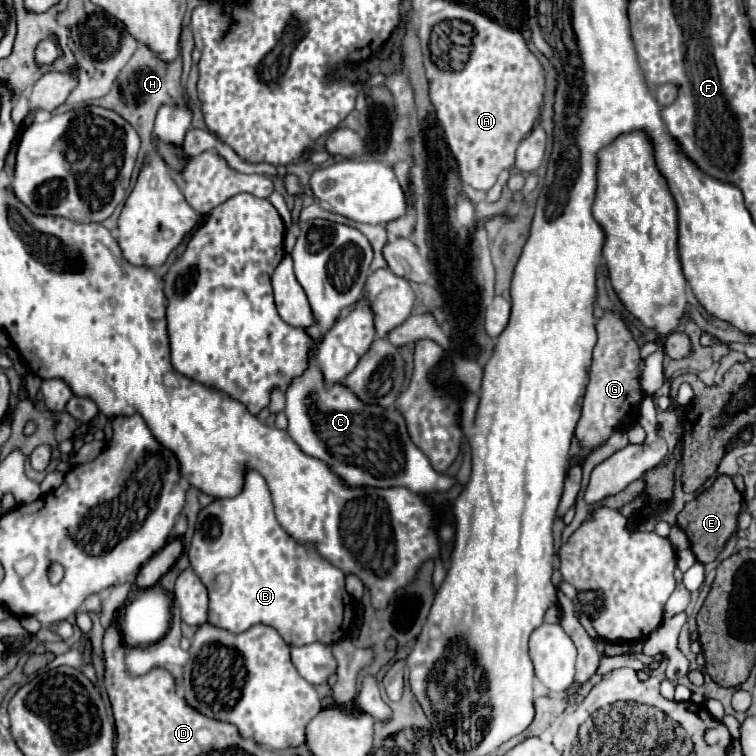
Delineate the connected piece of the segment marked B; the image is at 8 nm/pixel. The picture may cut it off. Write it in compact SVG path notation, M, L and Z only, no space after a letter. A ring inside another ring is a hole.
M247 470L245 472L245 482L243 482L243 490L233 496L233 498L215 498L209 506L205 506L199 514L197 514L197 524L195 524L195 534L193 534L193 540L191 540L191 548L189 548L189 560L191 560L191 566L195 570L195 574L201 578L201 582L205 584L205 588L209 590L209 612L207 612L207 622L217 626L217 628L223 628L231 634L241 634L245 632L247 628L251 628L253 624L265 624L265 626L271 626L275 628L281 638L289 644L289 646L303 646L303 644L313 644L313 642L321 642L321 644L335 644L339 642L341 638L345 638L347 630L349 630L349 624L345 622L345 600L351 600L351 596L347 598L345 594L345 574L333 566L329 560L325 560L317 548L309 542L297 542L293 540L283 528L281 524L277 522L275 518L275 512L273 512L273 502L271 502L271 494L269 494L269 488L267 488L267 482L265 478L257 472L257 470Z

